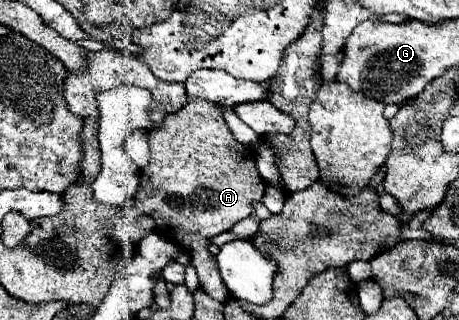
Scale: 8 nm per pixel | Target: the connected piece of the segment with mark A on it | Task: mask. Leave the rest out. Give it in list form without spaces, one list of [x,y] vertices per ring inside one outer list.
[[[191,99],[175,117],[181,127],[171,125],[167,119],[161,128],[149,134],[151,159],[143,169],[143,179],[133,201],[135,215],[151,215],[157,223],[157,233],[169,237],[177,233],[179,239],[171,241],[195,253],[191,255],[191,263],[197,269],[199,285],[207,295],[225,303],[229,293],[219,277],[215,257],[207,251],[207,241],[245,219],[249,205],[261,201],[267,185],[257,173],[253,149],[245,149],[233,139],[215,103]]]

